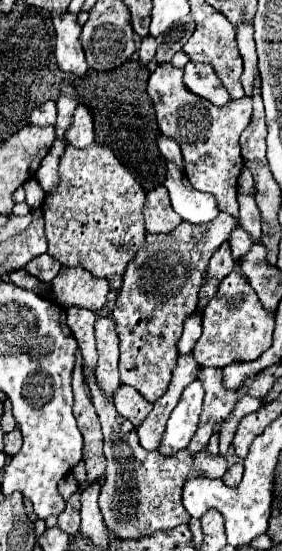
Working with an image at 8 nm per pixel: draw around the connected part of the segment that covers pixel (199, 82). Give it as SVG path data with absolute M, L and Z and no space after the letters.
M188 61L186 67L184 67L184 85L186 85L188 91L198 93L198 97L204 97L218 107L222 107L230 101L228 91L220 83L214 67L208 65L208 63Z

